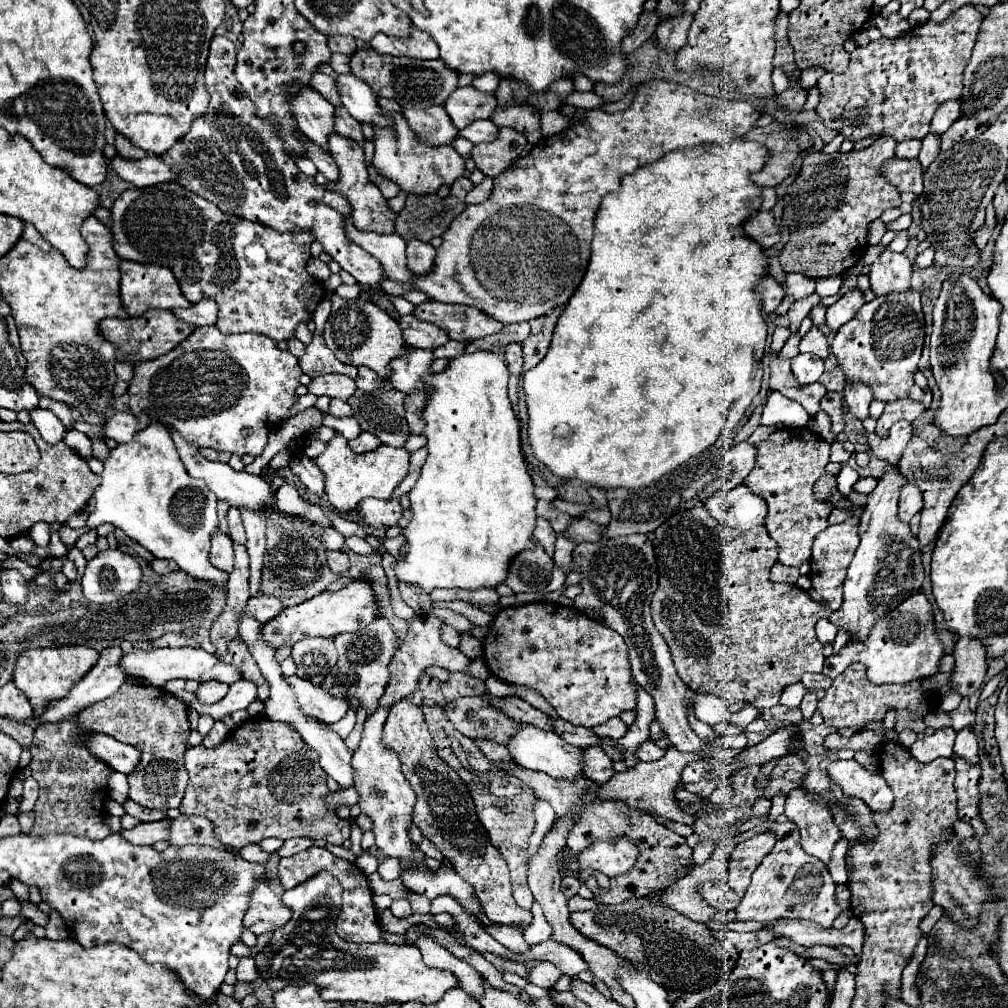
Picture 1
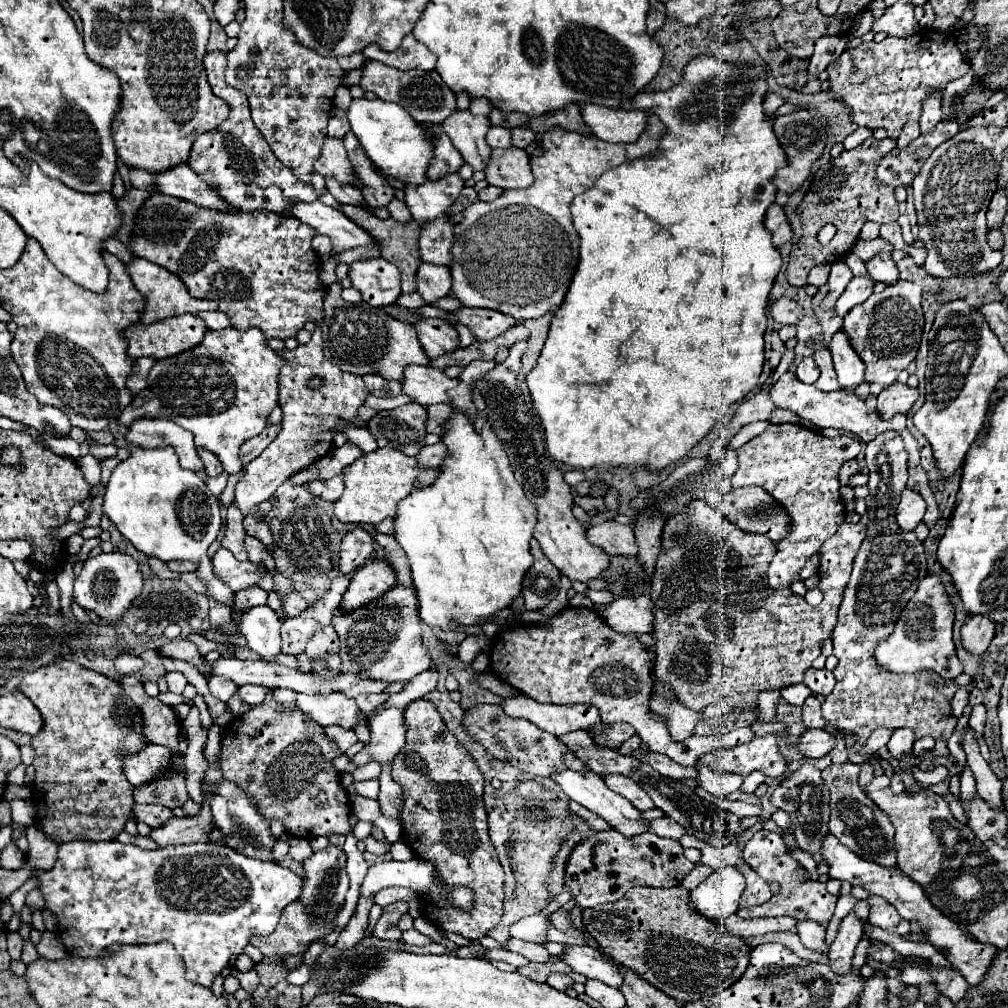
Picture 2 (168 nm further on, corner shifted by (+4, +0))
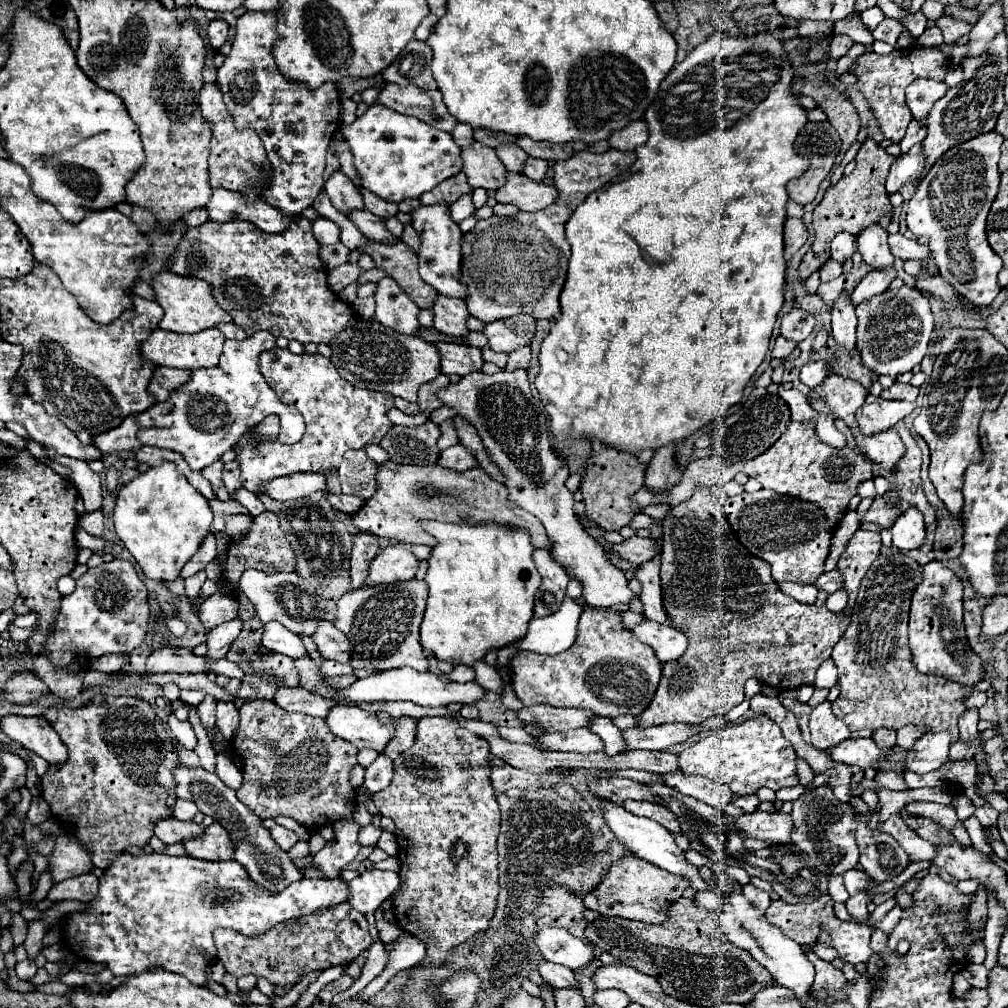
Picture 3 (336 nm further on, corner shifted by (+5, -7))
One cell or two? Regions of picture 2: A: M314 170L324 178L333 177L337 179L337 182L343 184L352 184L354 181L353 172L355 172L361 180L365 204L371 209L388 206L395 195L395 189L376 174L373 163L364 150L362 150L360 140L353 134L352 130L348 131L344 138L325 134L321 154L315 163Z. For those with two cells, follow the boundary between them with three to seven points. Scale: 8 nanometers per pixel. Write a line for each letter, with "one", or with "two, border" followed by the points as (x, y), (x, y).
A: two, border (343, 138), (342, 144), (347, 159), (354, 171)

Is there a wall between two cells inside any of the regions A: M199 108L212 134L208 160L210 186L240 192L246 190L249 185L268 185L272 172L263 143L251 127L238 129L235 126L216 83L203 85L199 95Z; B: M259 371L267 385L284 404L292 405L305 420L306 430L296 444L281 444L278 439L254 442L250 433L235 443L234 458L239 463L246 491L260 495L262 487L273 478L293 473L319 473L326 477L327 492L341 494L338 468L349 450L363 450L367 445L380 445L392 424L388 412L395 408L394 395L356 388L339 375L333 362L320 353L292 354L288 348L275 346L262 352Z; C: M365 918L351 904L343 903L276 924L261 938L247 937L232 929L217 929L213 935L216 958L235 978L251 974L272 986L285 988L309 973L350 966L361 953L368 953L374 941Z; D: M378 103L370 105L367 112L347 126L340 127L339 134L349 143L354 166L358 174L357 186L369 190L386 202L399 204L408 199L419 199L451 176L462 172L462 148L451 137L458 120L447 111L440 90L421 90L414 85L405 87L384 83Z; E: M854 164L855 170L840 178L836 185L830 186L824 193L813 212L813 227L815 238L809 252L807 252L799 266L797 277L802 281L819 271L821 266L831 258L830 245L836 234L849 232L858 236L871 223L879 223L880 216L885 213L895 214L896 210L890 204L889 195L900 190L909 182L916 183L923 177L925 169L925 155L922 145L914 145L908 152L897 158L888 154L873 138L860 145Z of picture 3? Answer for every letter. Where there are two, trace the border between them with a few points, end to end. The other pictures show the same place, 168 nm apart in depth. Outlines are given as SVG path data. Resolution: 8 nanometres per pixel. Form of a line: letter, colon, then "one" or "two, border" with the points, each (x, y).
A: one
B: one
C: one
D: two, border (378, 103), (382, 103), (400, 113), (414, 116), (429, 125), (450, 133)
E: two, border (896, 158), (890, 166), (884, 183), (884, 187), (889, 194)

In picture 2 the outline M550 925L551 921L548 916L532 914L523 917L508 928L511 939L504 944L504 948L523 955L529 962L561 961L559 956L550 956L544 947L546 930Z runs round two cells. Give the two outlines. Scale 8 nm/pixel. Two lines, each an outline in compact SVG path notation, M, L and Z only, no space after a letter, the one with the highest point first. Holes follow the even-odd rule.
M532 914L523 917L508 928L510 938L531 943L546 943L546 930L551 925L550 917Z
M511 938L504 944L504 948L523 955L529 962L547 963L547 961L561 961L559 956L550 956L544 944L541 943L531 943Z

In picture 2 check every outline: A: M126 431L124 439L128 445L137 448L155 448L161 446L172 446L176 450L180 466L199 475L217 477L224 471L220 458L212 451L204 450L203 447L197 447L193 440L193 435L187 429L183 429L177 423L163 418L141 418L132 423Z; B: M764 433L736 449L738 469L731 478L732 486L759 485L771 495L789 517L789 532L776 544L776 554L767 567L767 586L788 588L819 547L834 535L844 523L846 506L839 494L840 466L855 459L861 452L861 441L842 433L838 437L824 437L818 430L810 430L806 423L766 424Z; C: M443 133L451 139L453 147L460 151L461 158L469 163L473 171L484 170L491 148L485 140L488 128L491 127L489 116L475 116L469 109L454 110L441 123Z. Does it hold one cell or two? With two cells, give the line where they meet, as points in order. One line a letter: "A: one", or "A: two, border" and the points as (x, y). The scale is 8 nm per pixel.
A: two, border (197, 447), (196, 451), (203, 462), (206, 474)
B: one
C: one

